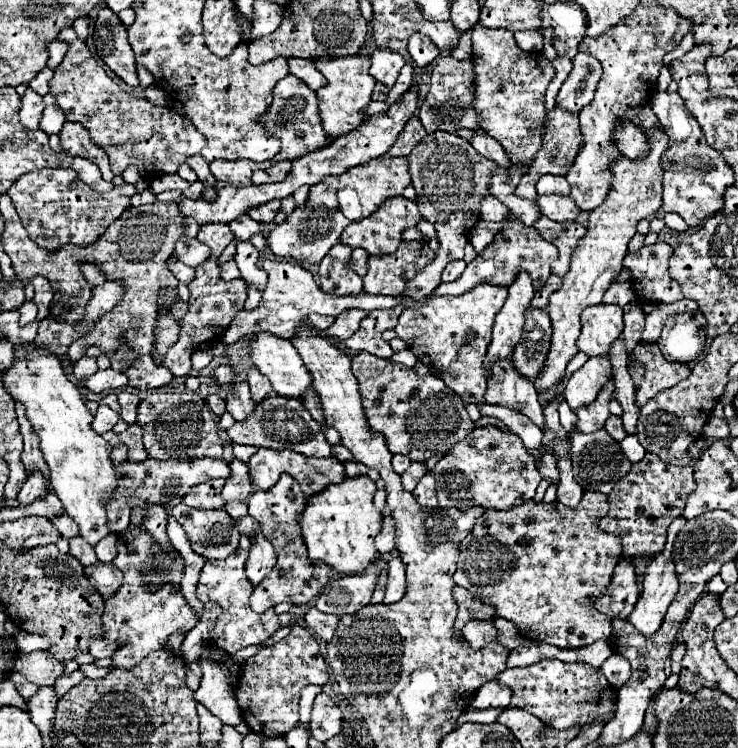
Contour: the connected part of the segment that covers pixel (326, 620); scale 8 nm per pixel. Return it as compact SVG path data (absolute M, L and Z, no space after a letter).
M310 608L306 612L304 620L306 620L306 626L312 628L316 632L316 636L322 638L324 642L330 642L330 638L334 636L334 632L338 628L338 622L340 622L338 616L334 616L334 614L322 614L316 608Z

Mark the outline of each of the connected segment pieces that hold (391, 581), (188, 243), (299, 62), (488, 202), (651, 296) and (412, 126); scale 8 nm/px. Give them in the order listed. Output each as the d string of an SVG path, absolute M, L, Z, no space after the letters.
M398 556L388 560L388 584L386 584L386 598L384 602L398 602L406 592L406 572L404 564Z
M182 236L176 246L174 246L174 256L184 262L186 266L196 268L198 264L202 264L208 256L210 256L210 248L202 246L196 238L186 238Z
M288 58L288 66L290 66L290 74L300 78L312 90L320 90L320 86L326 84L324 74L318 72L316 62L312 58Z
M486 196L486 198L482 198L482 202L480 202L480 214L482 214L482 218L486 218L486 220L492 220L492 222L502 222L502 220L506 220L508 218L508 208L498 200L498 198L494 198L494 196Z
M656 242L624 258L624 266L632 270L632 286L640 302L670 304L682 300L680 286L670 278L668 272L668 260L672 252L674 248L670 244Z
M412 116L412 118L406 122L406 126L404 126L404 130L400 132L398 140L394 142L394 146L392 146L384 156L380 156L380 158L408 156L410 150L412 150L424 136L426 136L426 130L422 130L422 122L420 122L416 116Z

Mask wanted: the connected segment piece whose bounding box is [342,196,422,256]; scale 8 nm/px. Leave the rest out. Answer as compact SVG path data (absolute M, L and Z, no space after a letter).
M404 196L400 198L386 198L386 206L378 210L378 214L370 214L370 218L362 218L362 222L352 222L346 226L342 232L342 244L350 248L364 248L372 256L384 256L384 254L394 254L394 250L402 242L402 232L406 228L416 226L422 220L418 212L418 204L414 200L408 200Z

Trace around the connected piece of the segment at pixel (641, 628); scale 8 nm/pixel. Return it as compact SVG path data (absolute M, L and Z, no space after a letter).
M680 516L676 518L670 526L668 526L668 542L662 550L662 554L654 556L654 560L648 564L646 568L646 574L644 574L644 590L642 590L642 596L638 598L632 614L628 616L628 620L632 622L632 626L646 638L654 636L654 632L658 632L662 620L664 620L664 614L670 606L670 602L674 600L676 592L678 592L678 578L676 578L676 572L674 572L674 564L672 564L672 542L678 534L678 530L682 530L682 526L686 524L686 520Z

